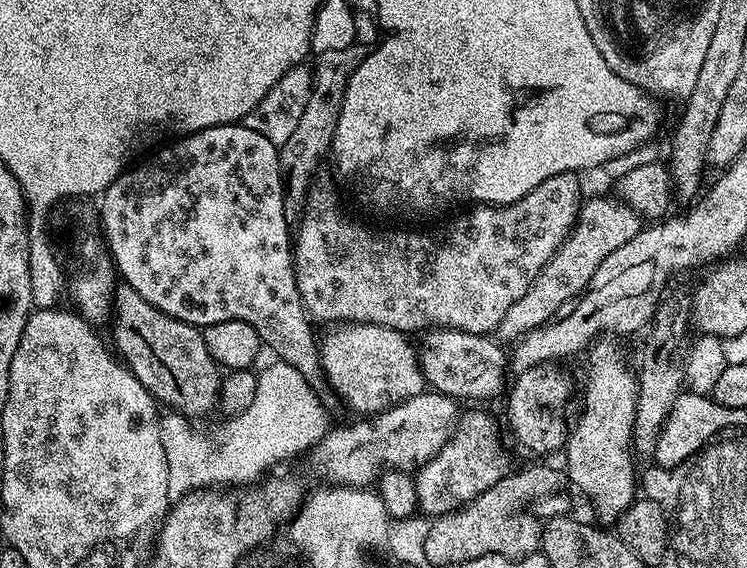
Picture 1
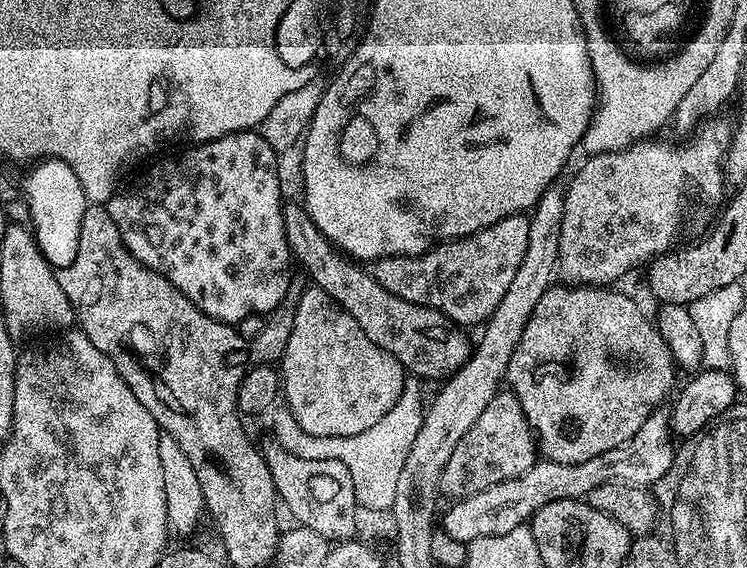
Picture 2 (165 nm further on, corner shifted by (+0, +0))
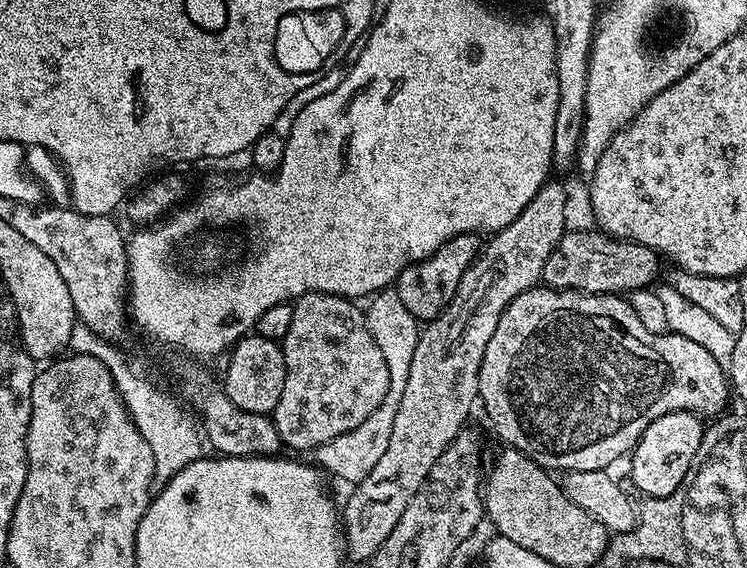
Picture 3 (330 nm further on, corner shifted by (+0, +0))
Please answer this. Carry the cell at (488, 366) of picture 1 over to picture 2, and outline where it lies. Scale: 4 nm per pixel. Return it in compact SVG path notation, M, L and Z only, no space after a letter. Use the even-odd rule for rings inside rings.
M284 200L283 210L283 232L286 234L287 246L291 249L293 257L297 263L302 262L311 283L320 288L324 293L330 294L336 304L342 305L348 314L366 333L366 338L374 342L387 353L390 353L401 365L405 371L413 377L438 378L445 379L459 370L462 365L469 359L472 353L471 341L468 342L465 332L458 327L447 316L440 311L434 311L433 308L418 306L417 303L406 302L405 299L398 298L397 295L391 294L372 275L365 267L346 259L335 245L332 245L309 218L308 211L305 210L301 201Z

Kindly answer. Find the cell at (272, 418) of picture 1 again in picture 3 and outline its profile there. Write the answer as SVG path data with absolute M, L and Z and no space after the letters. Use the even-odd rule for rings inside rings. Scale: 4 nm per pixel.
M389 286L375 293L367 304L368 329L370 334L374 334L374 342L378 342L378 350L382 350L382 358L386 358L386 366L390 370L390 386L386 390L386 398L382 398L382 406L378 406L378 410L374 410L374 414L370 414L370 418L366 418L362 426L354 426L354 430L314 449L314 457L316 456L317 460L315 463L325 473L333 472L338 479L349 482L366 478L366 474L374 470L378 458L382 458L386 446L390 446L394 414L398 414L398 402L402 402L402 390L406 390L406 377L410 375L410 358L414 358L414 346L418 346L418 338L422 331L421 321L417 320L414 314L410 314L410 310L406 310L395 287Z

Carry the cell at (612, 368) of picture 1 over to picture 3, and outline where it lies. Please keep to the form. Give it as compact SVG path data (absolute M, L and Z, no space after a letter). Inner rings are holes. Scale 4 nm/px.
M537 286L518 294L506 310L502 310L502 318L498 318L498 326L494 329L494 335L486 346L486 354L482 354L482 366L478 374L479 403L484 404L484 412L492 423L492 428L505 441L509 448L517 448L522 454L526 454L536 464L543 468L557 470L561 473L577 472L578 470L608 470L615 460L620 460L629 455L640 435L654 422L654 418L662 418L662 414L671 412L695 412L701 418L716 418L725 411L728 404L728 392L730 396L730 380L726 370L714 362L710 350L698 346L698 342L690 342L690 338L682 338L676 332L663 332L662 334L650 334L642 322L634 314L627 299L620 294L601 294L598 292L570 292L547 286Z

